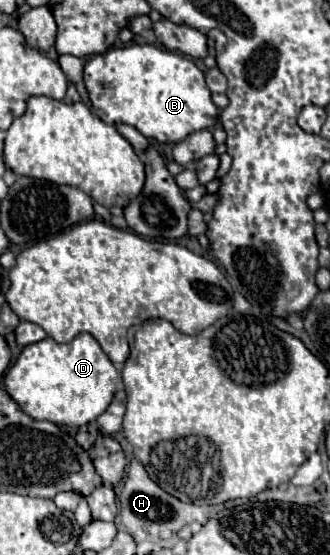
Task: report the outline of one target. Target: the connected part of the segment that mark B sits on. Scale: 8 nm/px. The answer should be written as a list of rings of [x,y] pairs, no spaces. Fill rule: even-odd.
[[[151,44],[121,46],[121,48],[111,48],[103,54],[95,54],[85,64],[85,86],[91,98],[93,110],[105,124],[111,124],[111,126],[131,124],[143,136],[155,138],[161,144],[173,144],[197,130],[213,128],[219,118],[219,110],[211,102],[211,92],[205,84],[203,72],[187,56],[169,52],[163,48],[155,48]]]

